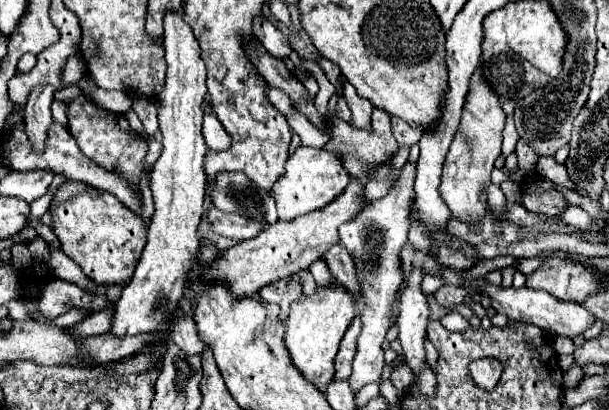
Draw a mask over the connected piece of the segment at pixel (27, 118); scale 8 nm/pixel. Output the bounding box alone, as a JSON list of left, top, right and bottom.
[24,86,54,154]

